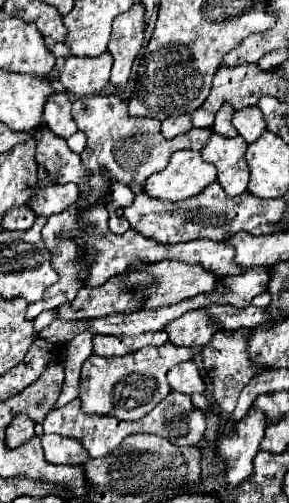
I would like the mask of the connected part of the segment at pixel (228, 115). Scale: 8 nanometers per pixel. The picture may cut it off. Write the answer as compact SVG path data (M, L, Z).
M223 104L215 116L215 124L213 124L213 132L225 136L225 138L235 138L237 130L233 128L233 112L235 108L231 104Z

